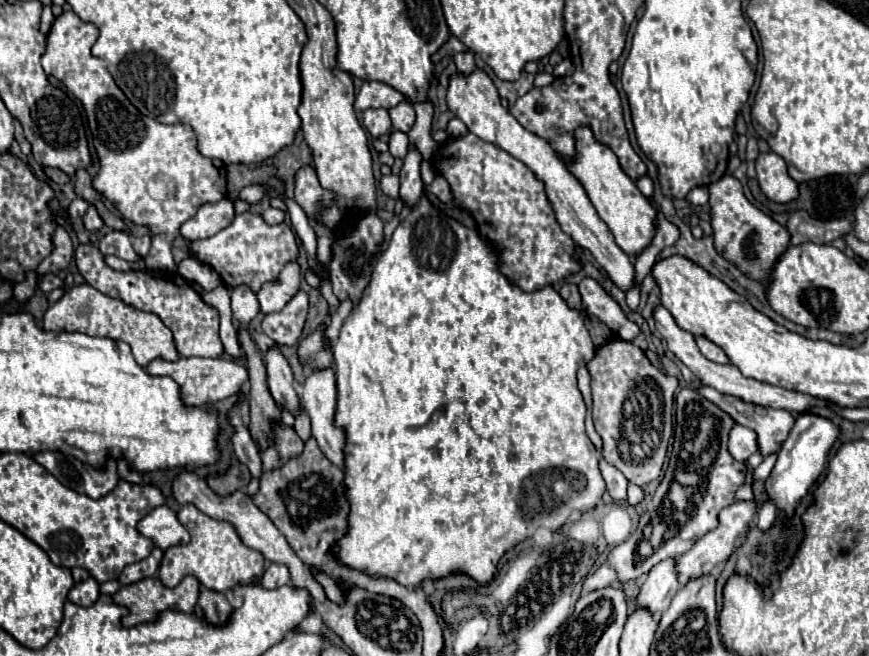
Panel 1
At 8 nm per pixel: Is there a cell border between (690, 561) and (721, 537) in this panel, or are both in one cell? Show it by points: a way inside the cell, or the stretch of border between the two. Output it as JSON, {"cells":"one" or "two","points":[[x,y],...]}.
{"cells":"one","points":[[705,546]]}

